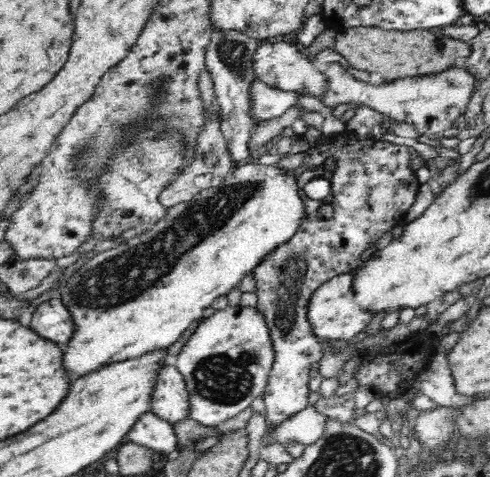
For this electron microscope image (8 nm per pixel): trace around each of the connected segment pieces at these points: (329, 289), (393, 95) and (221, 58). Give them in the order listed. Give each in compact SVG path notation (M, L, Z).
M360 267L354 270L344 271L334 275L326 281L310 298L308 304L308 319L314 327L314 333L322 340L348 340L367 328L368 323L375 316L374 311L366 309L366 306L357 304L354 280Z
M327 62L321 66L325 76L325 87L319 94L319 100L328 108L340 104L367 106L397 122L412 124L421 135L435 136L452 128L466 108L473 86L473 78L463 68L454 66L442 74L432 74L401 78L394 81L357 79L342 63Z
M214 27L211 29L211 39L206 49L205 66L214 81L218 112L223 118L220 126L234 165L250 157L248 142L250 142L251 130L255 128L250 119L249 88L256 79L253 71L253 54L258 45L260 45L258 39L250 37L240 29Z

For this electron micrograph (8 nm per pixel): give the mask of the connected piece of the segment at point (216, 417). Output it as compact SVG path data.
M228 305L203 319L181 348L176 361L190 393L188 418L217 427L238 416L266 390L274 356L272 331L260 307Z

